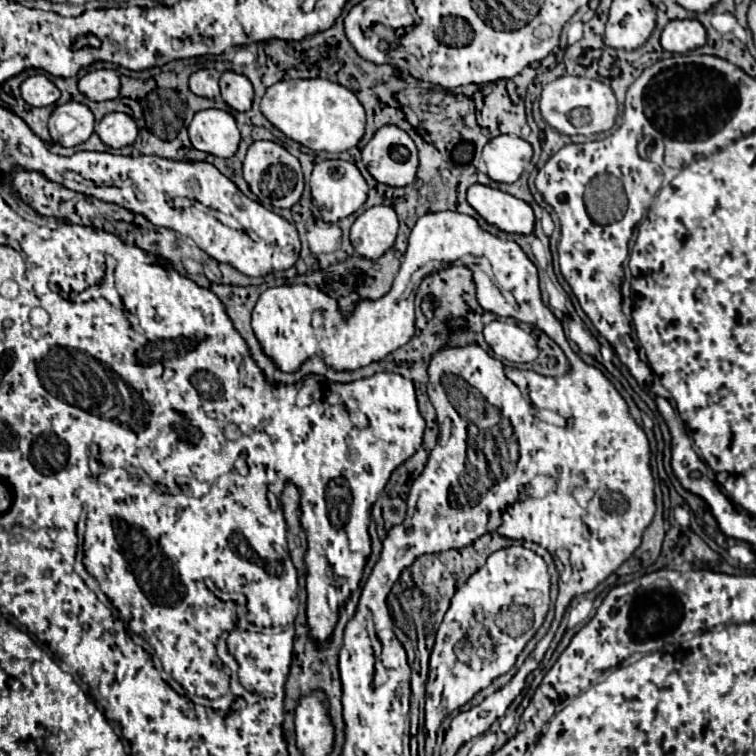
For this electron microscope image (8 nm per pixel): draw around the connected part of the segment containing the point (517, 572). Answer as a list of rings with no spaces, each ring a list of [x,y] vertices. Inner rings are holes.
[[[509,547],[495,551],[487,563],[475,571],[467,579],[465,585],[461,585],[453,599],[451,607],[445,613],[437,637],[435,647],[431,651],[429,659],[429,679],[427,679],[427,703],[425,703],[425,727],[427,735],[435,737],[439,725],[443,719],[453,713],[455,709],[461,709],[467,705],[481,689],[489,687],[497,677],[511,671],[515,665],[519,653],[525,649],[525,645],[533,639],[541,623],[545,621],[545,615],[549,611],[549,573],[545,561],[535,555],[533,551],[525,547]]]

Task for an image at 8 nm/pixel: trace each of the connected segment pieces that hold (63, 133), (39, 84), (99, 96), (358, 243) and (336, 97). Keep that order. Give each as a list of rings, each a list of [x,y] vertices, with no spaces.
[[[65,103],[59,105],[49,117],[49,133],[55,143],[63,147],[75,147],[85,143],[93,135],[95,117],[87,105]]]
[[[33,75],[21,85],[21,97],[31,107],[49,107],[61,97],[61,93],[45,75]]]
[[[111,69],[89,71],[83,79],[79,79],[79,91],[95,103],[111,101],[119,97],[119,77]]]
[[[377,205],[367,209],[351,227],[351,243],[363,259],[375,261],[385,255],[397,237],[399,221],[391,207]]]
[[[293,79],[271,85],[261,99],[263,115],[289,139],[327,153],[343,153],[355,147],[365,133],[365,109],[343,85],[329,79]]]

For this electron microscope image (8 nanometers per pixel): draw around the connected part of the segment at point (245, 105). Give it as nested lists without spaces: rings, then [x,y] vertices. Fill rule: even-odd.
[[[225,71],[221,75],[221,97],[223,101],[239,111],[239,113],[245,113],[251,109],[251,103],[253,103],[253,87],[251,87],[251,81],[243,75],[237,75],[233,71]]]

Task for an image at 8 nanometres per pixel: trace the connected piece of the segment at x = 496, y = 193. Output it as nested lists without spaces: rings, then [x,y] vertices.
[[[477,183],[469,187],[467,201],[487,223],[505,233],[529,235],[533,231],[533,209],[509,193]]]

